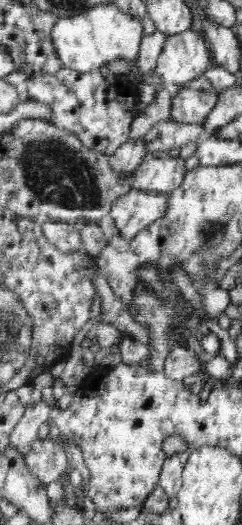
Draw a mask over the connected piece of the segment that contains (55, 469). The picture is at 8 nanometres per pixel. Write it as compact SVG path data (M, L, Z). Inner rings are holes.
M47 436L44 440L38 439L32 445L32 450L24 455L24 462L28 472L38 480L44 487L49 483L54 483L62 479L62 475L67 469L67 457L64 447L64 440L54 440L50 436Z

